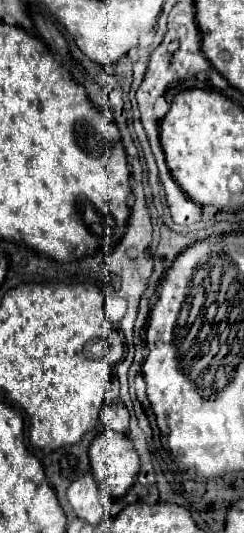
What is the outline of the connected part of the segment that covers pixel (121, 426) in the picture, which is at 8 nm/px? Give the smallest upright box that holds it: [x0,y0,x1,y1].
[99,401,129,435]

